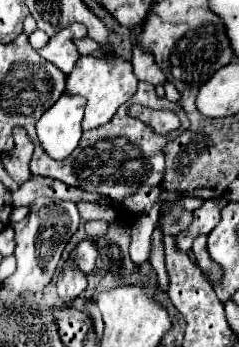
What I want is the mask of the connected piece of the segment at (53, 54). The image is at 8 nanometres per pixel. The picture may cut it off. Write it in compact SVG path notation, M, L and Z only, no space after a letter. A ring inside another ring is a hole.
M73 23L69 27L65 27L63 31L59 31L55 37L49 39L49 43L39 49L39 55L47 61L51 61L55 67L59 67L65 75L71 73L71 69L75 67L77 59L79 59L79 51L77 51L77 41L85 39L87 31L83 29L83 25Z

